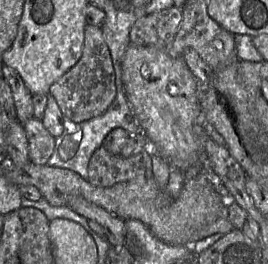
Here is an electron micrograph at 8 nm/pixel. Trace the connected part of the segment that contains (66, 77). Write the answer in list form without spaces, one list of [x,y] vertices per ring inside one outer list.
[[[87,24],[84,35],[81,58],[49,89],[62,114],[74,122],[84,122],[102,115],[116,97],[114,66],[101,27]]]

